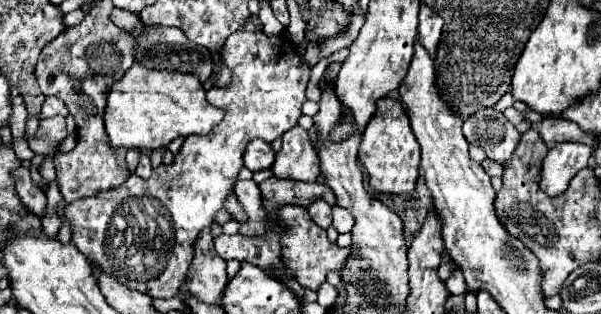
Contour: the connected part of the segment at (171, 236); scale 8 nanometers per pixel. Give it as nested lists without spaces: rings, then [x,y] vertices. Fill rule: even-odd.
[[[251,16],[247,28],[243,28],[243,32],[237,32],[235,36],[229,36],[227,44],[223,46],[221,52],[223,62],[233,70],[231,84],[229,88],[225,86],[207,90],[207,100],[211,100],[213,106],[225,110],[225,118],[219,122],[219,126],[215,126],[207,136],[205,134],[187,136],[183,148],[175,156],[175,162],[171,166],[161,164],[159,168],[155,168],[147,182],[145,180],[141,182],[139,176],[131,174],[131,178],[125,184],[113,188],[111,192],[99,192],[99,196],[77,200],[75,204],[65,206],[65,218],[73,226],[73,244],[87,256],[91,264],[95,264],[105,274],[113,276],[117,282],[143,284],[141,290],[153,298],[177,296],[193,264],[195,242],[201,230],[209,228],[215,222],[215,214],[219,210],[225,210],[225,200],[233,194],[239,170],[244,166],[245,146],[253,138],[265,138],[265,142],[271,144],[273,140],[281,138],[291,126],[297,126],[297,120],[301,116],[301,104],[307,100],[305,88],[311,76],[311,72],[301,62],[305,44],[293,50],[295,44],[285,42],[285,36],[267,38],[259,30],[259,26],[261,26],[259,18]],[[141,192],[157,200],[161,206],[141,204]]]

